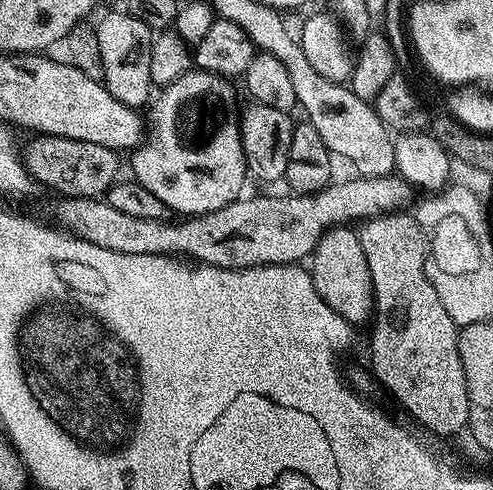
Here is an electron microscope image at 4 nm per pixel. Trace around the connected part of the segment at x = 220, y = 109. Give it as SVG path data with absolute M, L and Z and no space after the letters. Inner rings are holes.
M197 69L190 70L187 75L180 77L175 83L166 87L161 94L159 94L162 95L159 97L159 99L157 96L157 98L153 100L152 106L149 108L149 111L151 110L150 119L148 115L148 138L141 145L133 148L133 178L140 185L144 185L144 189L148 189L148 193L156 193L156 197L160 197L160 201L164 201L164 205L168 205L171 209L171 212L177 213L179 216L189 217L191 215L203 215L209 211L215 211L221 207L227 207L230 203L233 203L235 199L239 198L239 196L243 194L242 186L245 185L246 179L248 180L246 162L244 161L244 151L242 149L240 131L238 129L238 120L240 115L236 110L236 107L234 111L234 91L226 83L229 82L227 82L227 80L221 75L212 75L207 71L200 71Z

